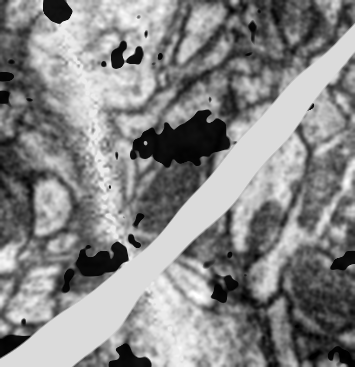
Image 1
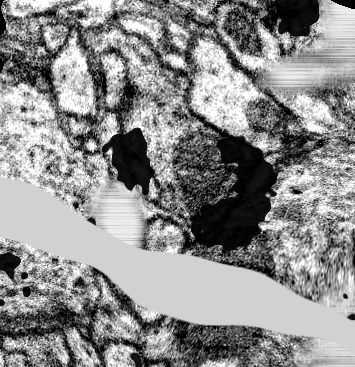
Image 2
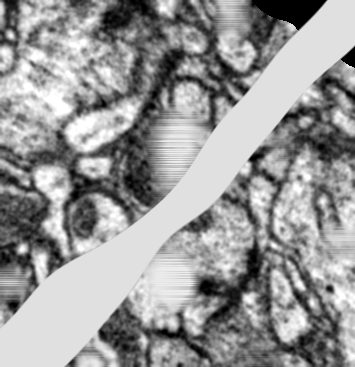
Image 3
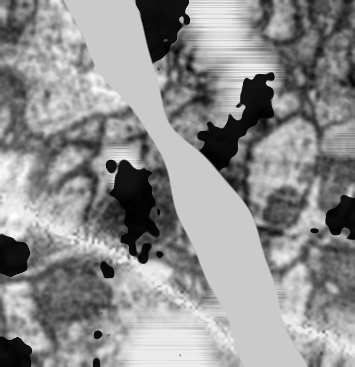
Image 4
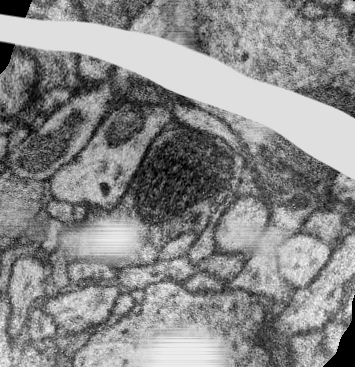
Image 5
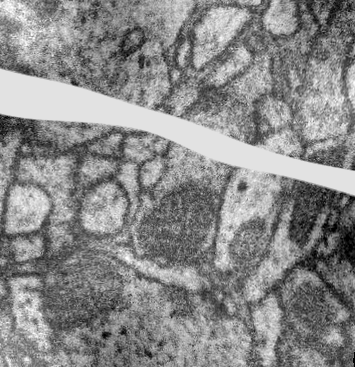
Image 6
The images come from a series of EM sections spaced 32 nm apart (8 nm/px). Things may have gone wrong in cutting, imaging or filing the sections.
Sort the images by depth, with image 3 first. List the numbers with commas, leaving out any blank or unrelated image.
3, 1, 4, 6, 5, 2

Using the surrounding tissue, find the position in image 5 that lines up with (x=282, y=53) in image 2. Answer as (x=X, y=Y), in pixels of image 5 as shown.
(x=73, y=101)

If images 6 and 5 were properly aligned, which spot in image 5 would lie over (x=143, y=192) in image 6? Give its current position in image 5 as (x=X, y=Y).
(x=200, y=227)

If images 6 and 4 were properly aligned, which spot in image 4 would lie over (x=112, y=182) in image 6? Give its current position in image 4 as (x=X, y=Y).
(x=86, y=171)

